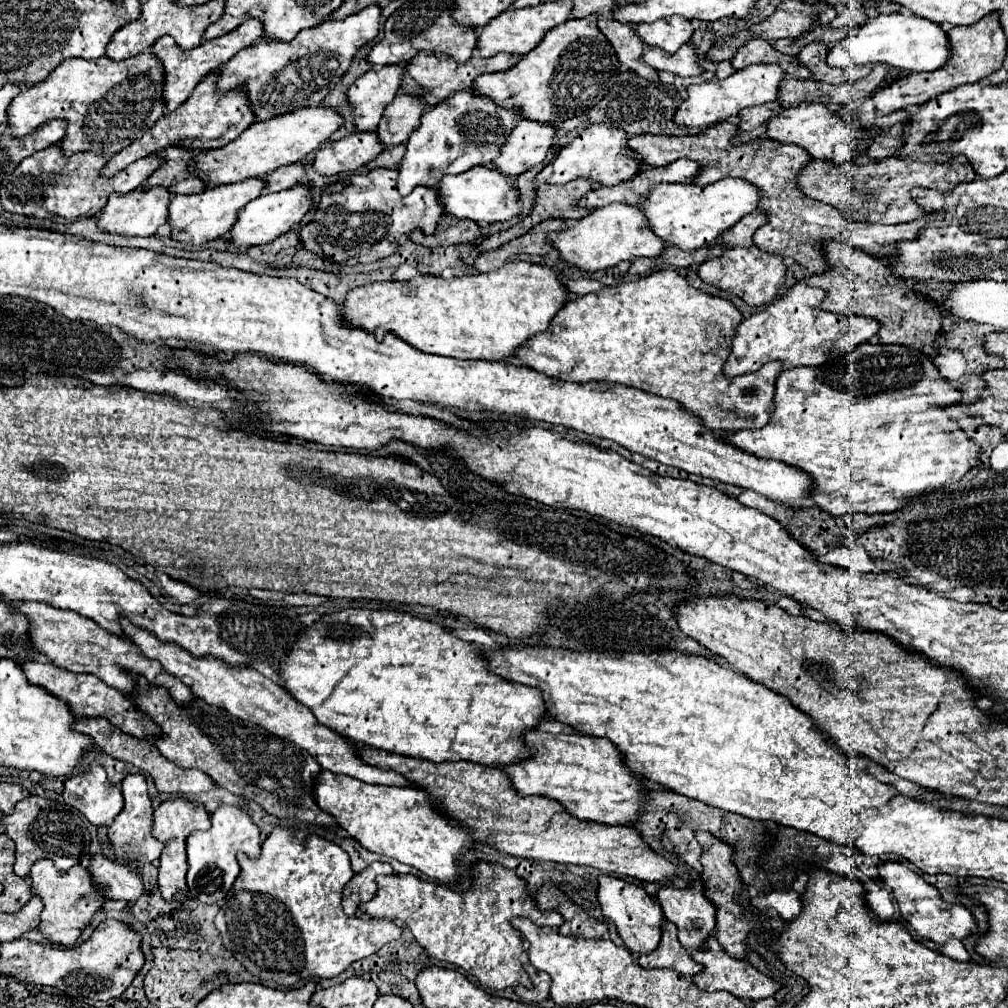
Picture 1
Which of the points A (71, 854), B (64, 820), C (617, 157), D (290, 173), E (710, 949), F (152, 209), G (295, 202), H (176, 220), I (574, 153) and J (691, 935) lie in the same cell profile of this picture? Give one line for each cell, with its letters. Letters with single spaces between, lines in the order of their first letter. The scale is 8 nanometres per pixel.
A B
C I
D
E
F
G
H
J

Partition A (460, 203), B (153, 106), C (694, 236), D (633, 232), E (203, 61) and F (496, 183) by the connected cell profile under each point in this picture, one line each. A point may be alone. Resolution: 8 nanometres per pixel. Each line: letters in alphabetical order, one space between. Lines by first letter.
A F
B
C
D
E

